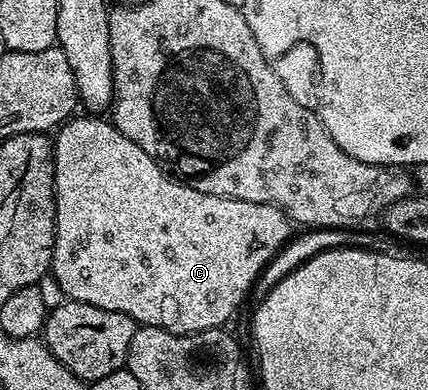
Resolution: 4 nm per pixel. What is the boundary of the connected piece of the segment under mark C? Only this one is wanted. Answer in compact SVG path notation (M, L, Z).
M80 116L72 117L70 120L58 127L57 133L53 138L53 145L55 148L55 251L51 257L50 273L55 274L55 282L64 290L68 299L84 302L85 304L93 304L97 308L105 308L109 312L121 312L125 316L129 316L139 326L156 326L165 332L173 332L174 334L196 334L202 330L218 330L235 314L235 309L246 300L247 294L252 293L255 279L258 278L259 273L265 268L265 264L269 264L269 260L277 253L280 248L287 243L293 234L293 223L286 213L278 206L272 206L270 202L250 202L249 200L237 200L236 198L226 198L225 196L213 196L205 192L197 192L197 188L188 186L186 182L172 176L164 167L160 166L155 161L153 156L149 156L149 152L145 152L145 148L141 148L137 144L133 144L133 140L129 140L129 136L125 136L115 127L114 121L103 119L103 116L83 116L87 118L79 118Z

